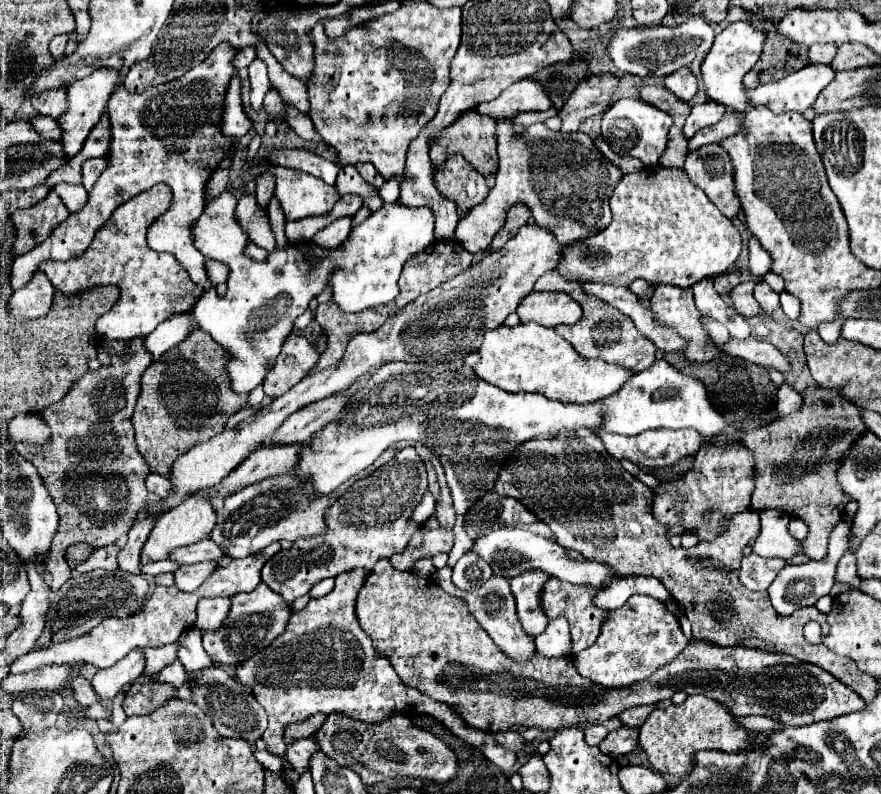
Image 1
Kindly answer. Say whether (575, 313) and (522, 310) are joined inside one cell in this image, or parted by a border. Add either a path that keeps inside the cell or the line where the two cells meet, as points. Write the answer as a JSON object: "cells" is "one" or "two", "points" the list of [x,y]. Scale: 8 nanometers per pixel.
{"cells":"one","points":[[548,309]]}

